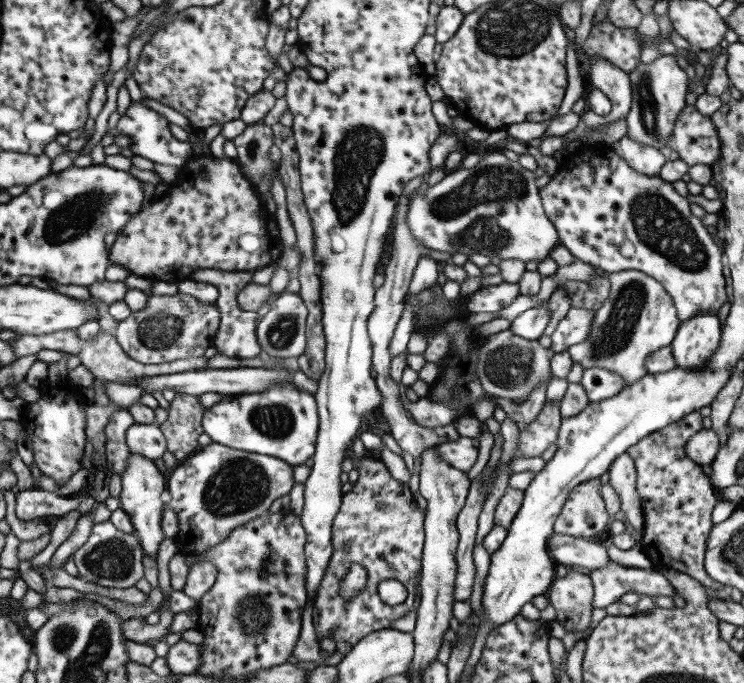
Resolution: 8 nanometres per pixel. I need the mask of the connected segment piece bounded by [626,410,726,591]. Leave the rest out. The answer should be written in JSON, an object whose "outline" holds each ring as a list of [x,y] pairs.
{"outline":[[[696,410],[668,427],[641,438],[628,453],[637,470],[637,493],[642,501],[644,526],[642,545],[645,555],[654,566],[683,572],[704,587],[722,591],[726,587],[712,580],[704,566],[706,543],[713,527],[712,511],[718,503],[716,489],[709,476],[686,456],[685,444],[695,432],[703,428],[702,415]]]}

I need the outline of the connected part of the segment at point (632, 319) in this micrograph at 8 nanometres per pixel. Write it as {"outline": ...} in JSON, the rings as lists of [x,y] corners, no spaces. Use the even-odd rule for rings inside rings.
{"outline":[[[644,271],[609,273],[608,280],[610,292],[596,311],[589,338],[567,351],[584,369],[598,367],[620,375],[627,387],[649,373],[644,366],[646,357],[672,344],[681,320],[664,285]]]}

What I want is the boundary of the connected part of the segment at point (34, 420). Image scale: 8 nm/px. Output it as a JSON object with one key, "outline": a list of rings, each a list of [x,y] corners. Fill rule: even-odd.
{"outline":[[[67,378],[58,383],[45,381],[39,387],[41,398],[36,403],[26,404],[22,407],[22,416],[20,422],[23,430],[30,437],[33,446],[33,455],[38,470],[41,470],[46,476],[55,480],[56,484],[65,484],[70,477],[81,469],[81,460],[85,451],[86,439],[85,426],[86,415],[85,406],[92,403],[87,391],[78,386],[69,386],[70,380]]]}

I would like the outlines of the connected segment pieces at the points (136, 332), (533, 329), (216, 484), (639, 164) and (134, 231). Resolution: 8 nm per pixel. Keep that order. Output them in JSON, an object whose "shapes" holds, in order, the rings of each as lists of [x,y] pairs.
{"shapes":[[[[180,291],[174,295],[153,295],[148,304],[118,322],[116,340],[123,351],[142,364],[162,364],[186,358],[201,357],[213,340],[221,323],[216,304],[204,304]]],[[[548,302],[542,303],[540,306],[521,312],[514,320],[512,320],[510,330],[528,340],[539,340],[550,322],[552,312],[548,307]]],[[[216,442],[199,448],[192,456],[181,460],[166,484],[166,493],[170,495],[167,507],[172,508],[178,517],[179,532],[174,537],[177,553],[186,555],[206,552],[226,540],[235,528],[267,512],[274,500],[286,496],[292,490],[295,483],[293,467],[274,456],[236,450]]],[[[626,136],[614,142],[610,147],[618,157],[622,157],[634,171],[645,176],[661,174],[664,163],[668,162],[667,152],[642,145]]],[[[211,152],[193,158],[179,169],[177,180],[169,185],[164,197],[145,200],[137,214],[120,231],[112,249],[108,250],[107,265],[118,265],[132,275],[152,281],[179,284],[202,269],[254,272],[279,261],[282,250],[280,228],[258,192],[252,190],[254,186],[242,174],[236,159],[226,157],[218,160]]]]}

